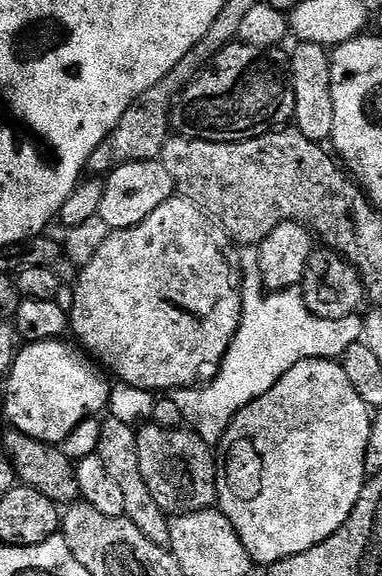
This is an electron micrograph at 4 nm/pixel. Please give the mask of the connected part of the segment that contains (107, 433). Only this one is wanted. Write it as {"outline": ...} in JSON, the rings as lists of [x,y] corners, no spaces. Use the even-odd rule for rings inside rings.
{"outline":[[[111,417],[105,418],[100,424],[101,436],[98,437],[98,445],[95,455],[106,465],[106,473],[110,473],[111,479],[118,484],[122,493],[122,502],[125,503],[124,518],[134,521],[150,541],[154,541],[160,547],[168,547],[170,531],[168,529],[169,516],[158,505],[154,493],[146,489],[146,481],[138,469],[138,437],[137,428],[126,421],[118,421]]]}

